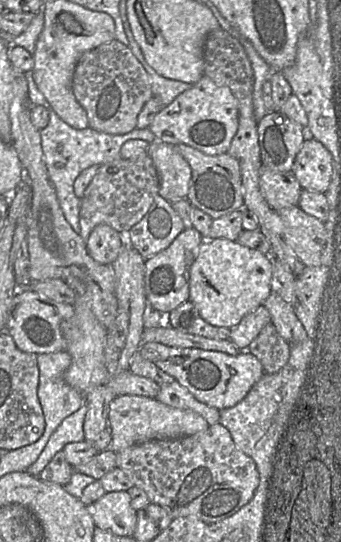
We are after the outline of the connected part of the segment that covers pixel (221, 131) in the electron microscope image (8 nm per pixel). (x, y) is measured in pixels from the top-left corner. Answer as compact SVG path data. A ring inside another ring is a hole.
M203 76L191 89L164 106L148 129L154 133L156 140L164 143L185 144L207 155L219 155L228 152L238 125L239 101L230 88Z

